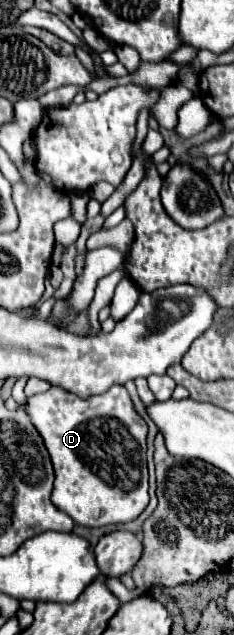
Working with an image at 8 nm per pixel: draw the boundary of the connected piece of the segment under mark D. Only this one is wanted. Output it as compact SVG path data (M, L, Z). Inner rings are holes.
M51 386L47 392L27 398L27 412L31 414L31 420L49 450L55 468L55 488L51 500L61 512L69 514L81 526L99 528L107 524L131 522L147 508L147 424L135 410L125 386L113 386L105 394L91 396L87 400L63 388Z

